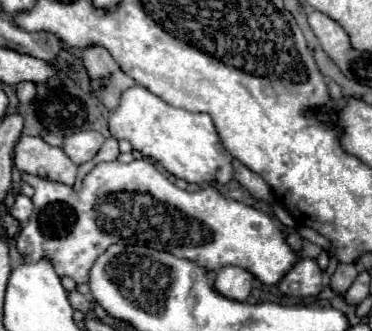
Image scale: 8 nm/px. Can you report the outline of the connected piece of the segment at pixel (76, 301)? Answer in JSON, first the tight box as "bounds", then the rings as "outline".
{"bounds":[68,291,90,313],"outline":[[[72,291],[72,293],[68,293],[68,299],[70,299],[70,305],[72,305],[74,309],[78,309],[78,311],[82,311],[82,313],[88,313],[88,309],[90,309],[88,297],[84,297],[84,295],[78,293],[78,291]]]}

